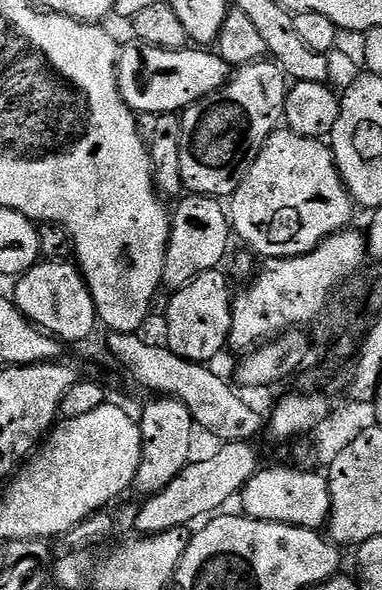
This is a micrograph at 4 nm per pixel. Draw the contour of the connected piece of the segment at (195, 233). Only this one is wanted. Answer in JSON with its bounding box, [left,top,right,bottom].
[162,195,230,291]

